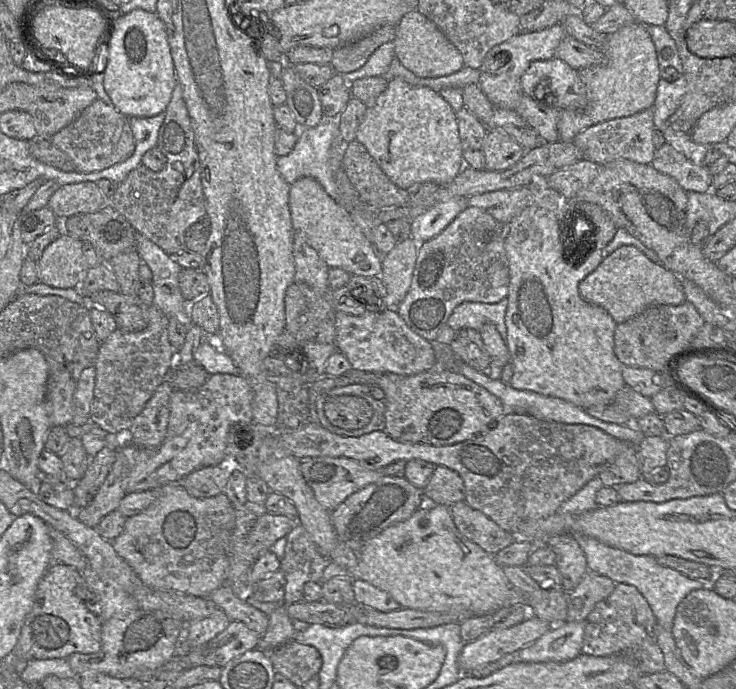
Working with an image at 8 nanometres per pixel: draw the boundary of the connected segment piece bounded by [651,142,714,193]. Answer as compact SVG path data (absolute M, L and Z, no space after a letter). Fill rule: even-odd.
M667 142L655 150L651 165L658 172L674 178L686 192L704 193L713 189L714 176L708 167L695 165Z

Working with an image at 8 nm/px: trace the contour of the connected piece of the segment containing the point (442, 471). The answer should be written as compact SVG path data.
M435 466L423 492L426 502L433 505L451 507L453 504L465 500L462 478L456 471L444 466Z

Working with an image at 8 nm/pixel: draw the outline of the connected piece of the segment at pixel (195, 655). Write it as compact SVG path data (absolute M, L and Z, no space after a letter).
M231 621L224 631L186 655L191 667L206 665L223 668L232 659L258 648L260 639L261 636L243 622Z

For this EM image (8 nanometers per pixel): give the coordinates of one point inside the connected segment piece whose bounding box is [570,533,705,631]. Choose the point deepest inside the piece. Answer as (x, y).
(664, 588)

